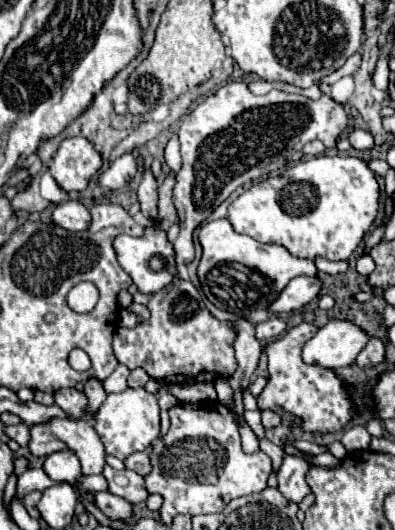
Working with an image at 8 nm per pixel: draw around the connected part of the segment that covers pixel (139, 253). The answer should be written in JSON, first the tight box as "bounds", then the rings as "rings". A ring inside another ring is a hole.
{"bounds":[114,225,176,295],"rings":[[[154,225],[146,227],[146,233],[142,237],[130,237],[130,235],[120,235],[114,241],[114,249],[118,253],[118,261],[122,265],[122,269],[132,277],[134,285],[138,287],[140,293],[152,295],[160,289],[164,289],[176,275],[176,263],[174,263],[174,249],[166,239],[164,231],[158,231]],[[152,257],[160,257],[164,261],[164,267],[160,271],[152,271],[150,269],[150,259]]]}

